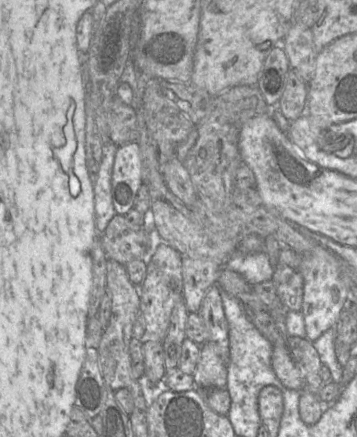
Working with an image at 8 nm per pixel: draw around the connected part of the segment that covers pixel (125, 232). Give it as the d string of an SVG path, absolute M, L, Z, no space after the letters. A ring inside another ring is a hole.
M116 214L102 234L101 242L108 260L126 266L133 260L143 258L150 238L144 228L132 227L123 215Z

